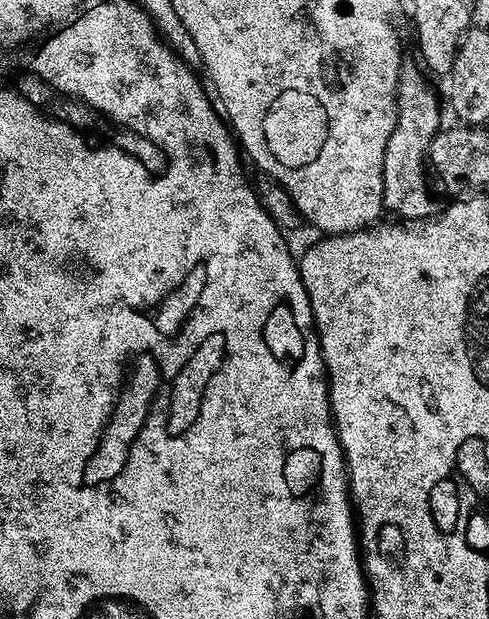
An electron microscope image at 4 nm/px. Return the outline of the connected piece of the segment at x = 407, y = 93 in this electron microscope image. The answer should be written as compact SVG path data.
M409 61L402 62L401 64L401 75L397 78L397 124L395 125L395 129L391 133L391 137L387 137L387 149L383 153L383 185L385 188L383 189L383 197L385 198L385 202L383 204L384 210L386 212L390 211L390 216L396 217L401 221L425 221L430 218L434 214L435 208L433 208L433 199L429 196L429 187L425 184L425 171L427 175L427 156L429 153L429 146L431 145L431 141L434 137L437 136L438 131L442 130L443 122L441 123L441 107L443 111L443 103L437 100L437 95L432 91L431 88L425 84L425 79L421 76L421 71L416 67L415 64L409 63Z

